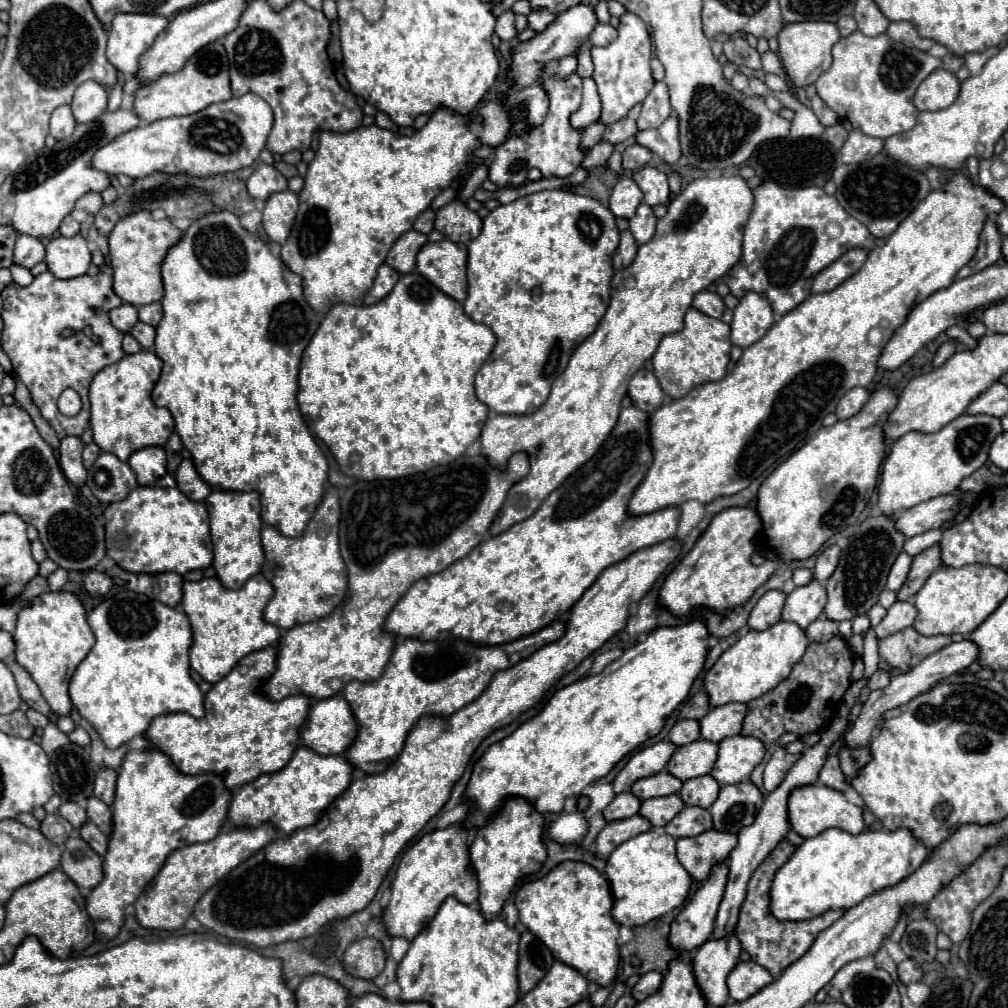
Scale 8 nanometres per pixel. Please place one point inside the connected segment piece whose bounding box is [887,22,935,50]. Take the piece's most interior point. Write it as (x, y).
(904, 32)

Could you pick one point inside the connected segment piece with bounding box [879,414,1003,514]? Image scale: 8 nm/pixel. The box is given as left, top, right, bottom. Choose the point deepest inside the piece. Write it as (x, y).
(920, 466)

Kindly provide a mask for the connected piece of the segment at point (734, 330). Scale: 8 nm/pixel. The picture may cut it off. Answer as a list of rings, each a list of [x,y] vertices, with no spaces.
[[[757,292],[745,294],[745,298],[739,300],[737,308],[733,310],[733,322],[731,322],[731,342],[747,348],[761,340],[765,332],[773,326],[773,310]]]

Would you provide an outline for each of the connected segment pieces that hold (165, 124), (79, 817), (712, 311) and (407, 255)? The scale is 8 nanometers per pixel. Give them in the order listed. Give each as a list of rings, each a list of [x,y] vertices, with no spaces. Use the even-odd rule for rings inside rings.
[[[245,94],[231,98],[205,110],[179,116],[163,118],[151,124],[139,126],[137,130],[121,134],[93,156],[93,166],[107,174],[145,178],[153,172],[163,174],[187,174],[195,178],[209,178],[215,174],[237,172],[245,166],[251,166],[259,152],[265,148],[267,136],[273,126],[271,106],[257,94]]]
[[[65,802],[65,804],[61,804],[57,812],[59,812],[65,820],[69,820],[75,830],[79,830],[79,828],[85,824],[85,820],[87,820],[85,808],[79,806],[79,804],[75,804],[75,802]]]
[[[703,290],[703,292],[699,292],[695,296],[693,308],[697,308],[699,312],[703,312],[703,314],[707,314],[711,318],[721,318],[721,314],[725,310],[725,304],[723,304],[723,298],[717,292]]]
[[[409,230],[405,232],[395,244],[393,250],[389,250],[385,264],[389,264],[391,268],[395,268],[397,272],[405,274],[415,270],[415,256],[419,252],[419,248],[427,242],[427,236],[417,232],[417,230]]]

